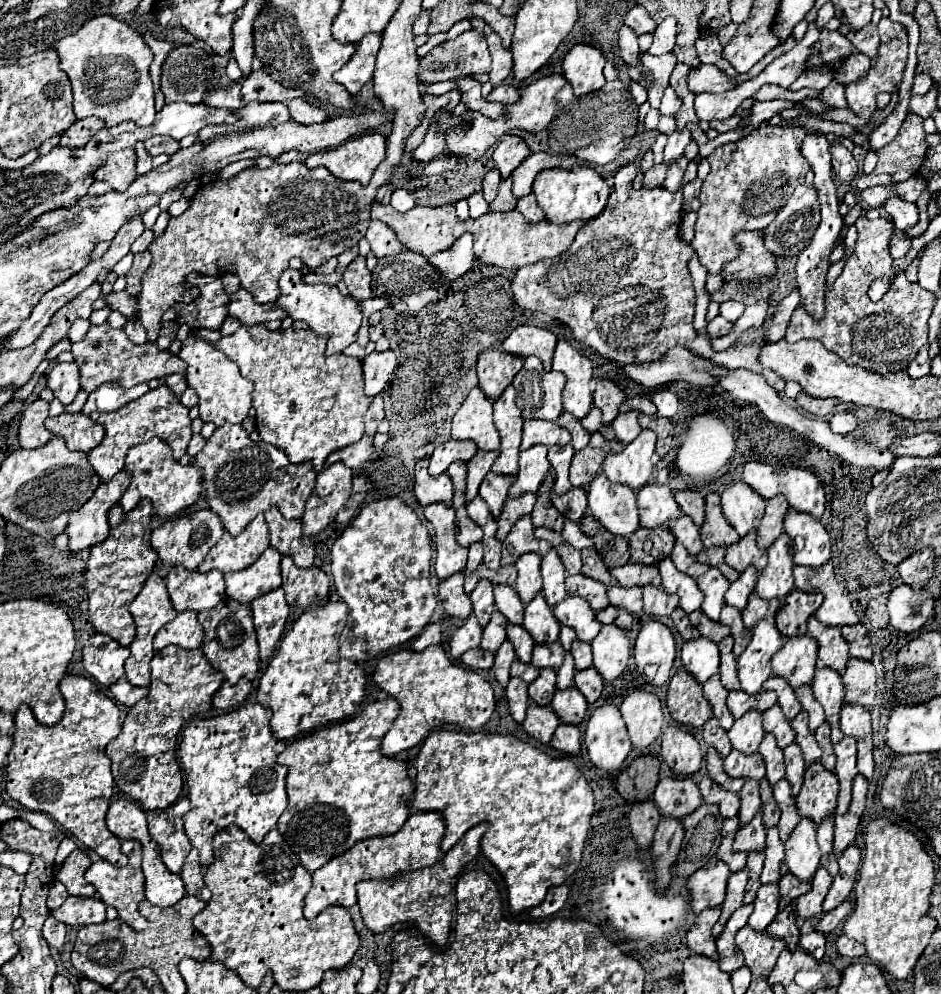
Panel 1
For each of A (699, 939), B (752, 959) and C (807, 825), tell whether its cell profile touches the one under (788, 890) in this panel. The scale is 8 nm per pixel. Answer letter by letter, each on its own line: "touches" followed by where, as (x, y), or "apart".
A: apart
B: apart
C: touches (796, 877)

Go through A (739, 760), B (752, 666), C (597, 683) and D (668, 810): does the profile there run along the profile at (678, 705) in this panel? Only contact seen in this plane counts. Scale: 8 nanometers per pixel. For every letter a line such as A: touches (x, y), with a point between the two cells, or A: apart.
A: apart
B: apart
C: apart
D: apart

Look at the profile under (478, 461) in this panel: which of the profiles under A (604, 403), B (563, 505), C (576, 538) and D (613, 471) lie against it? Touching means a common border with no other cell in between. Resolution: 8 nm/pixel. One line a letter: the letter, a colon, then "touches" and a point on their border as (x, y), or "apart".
A: apart
B: apart
C: apart
D: apart

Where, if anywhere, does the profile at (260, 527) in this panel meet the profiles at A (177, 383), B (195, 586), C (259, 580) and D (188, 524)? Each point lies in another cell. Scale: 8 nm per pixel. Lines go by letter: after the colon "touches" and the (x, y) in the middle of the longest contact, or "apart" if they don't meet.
A: apart
B: touches (211, 570)
C: touches (249, 566)
D: touches (209, 550)

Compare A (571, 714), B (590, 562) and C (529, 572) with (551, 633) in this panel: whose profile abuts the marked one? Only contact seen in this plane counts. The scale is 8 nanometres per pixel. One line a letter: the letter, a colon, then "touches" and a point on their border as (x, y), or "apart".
A: apart
B: apart
C: touches (533, 599)

